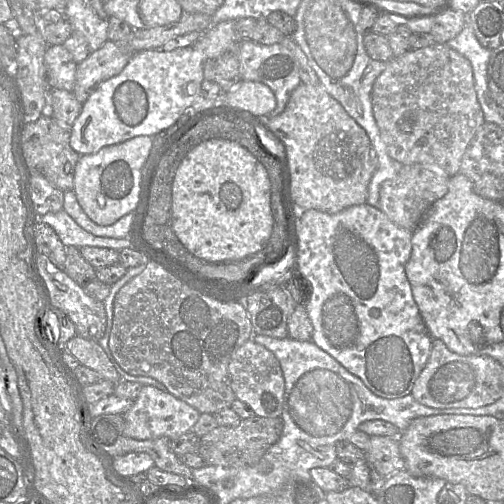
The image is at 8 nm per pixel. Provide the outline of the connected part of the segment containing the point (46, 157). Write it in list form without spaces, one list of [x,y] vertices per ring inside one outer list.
[[[45,113],[35,122],[25,124],[22,130],[21,146],[30,176],[41,174],[62,192],[74,190],[74,172],[81,157],[70,145],[70,129],[59,125],[51,114]]]

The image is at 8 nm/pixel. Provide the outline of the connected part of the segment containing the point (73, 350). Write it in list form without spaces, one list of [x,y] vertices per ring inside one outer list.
[[[74,336],[64,346],[83,366],[97,371],[102,379],[118,383],[121,376],[97,341]]]

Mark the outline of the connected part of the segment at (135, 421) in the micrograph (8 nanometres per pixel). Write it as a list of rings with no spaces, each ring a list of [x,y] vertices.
[[[145,385],[131,408],[123,414],[125,421],[124,434],[137,440],[159,437],[167,437],[172,440],[186,432],[193,431],[200,414],[196,408],[175,397],[170,392],[162,391],[152,385]]]

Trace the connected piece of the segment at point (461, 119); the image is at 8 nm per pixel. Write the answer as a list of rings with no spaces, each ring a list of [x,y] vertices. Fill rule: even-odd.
[[[446,43],[410,49],[387,61],[387,67],[372,87],[372,107],[380,137],[393,160],[401,165],[436,165],[450,177],[459,173],[464,152],[478,129],[485,123],[475,91],[471,63]]]

